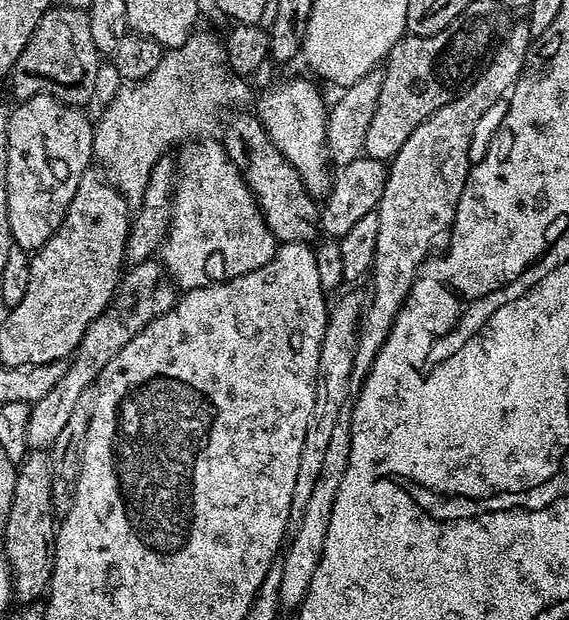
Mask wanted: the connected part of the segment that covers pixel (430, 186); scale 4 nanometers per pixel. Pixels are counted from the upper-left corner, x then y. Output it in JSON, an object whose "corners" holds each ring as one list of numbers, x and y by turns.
{"corners":[[514,22,504,32,503,38,493,48,493,53,489,56,483,69,476,72,475,78,469,86,460,95,456,95,447,105,443,105,443,109,431,113,431,117,427,117,427,121,418,125,411,133,411,137,407,137,407,141,403,141,403,149,399,149,399,153,394,155,388,164,389,176,385,182,381,204,378,205,376,210,379,217,379,241,377,242,377,252,373,257,371,272,373,292,368,292,365,310,361,313,361,324,357,330,355,365,351,369,354,384,360,385,367,377,379,349,383,349,383,343,387,341,387,337,395,325,399,309,405,304,406,297,409,296,411,285,417,280,417,274,421,271,421,266,426,259,434,254,433,247,444,248,446,246,449,233,453,230,459,197,463,193,465,182,469,176,471,166,469,150,473,147,473,138,477,135,477,126,480,125,481,118,500,99,502,102,513,90,518,77,521,75,525,58,531,46,528,22,516,23]]}

